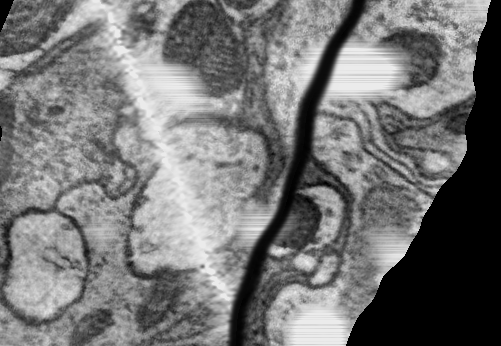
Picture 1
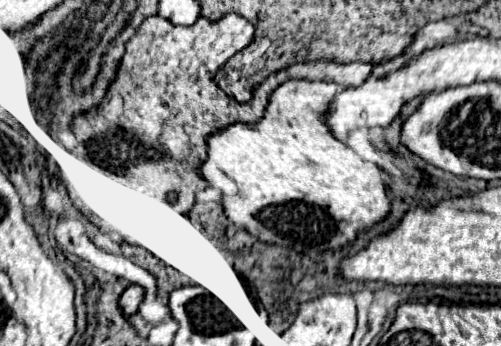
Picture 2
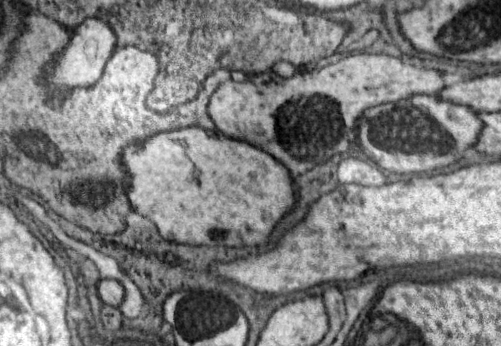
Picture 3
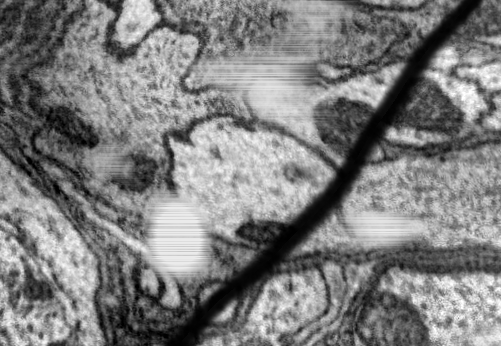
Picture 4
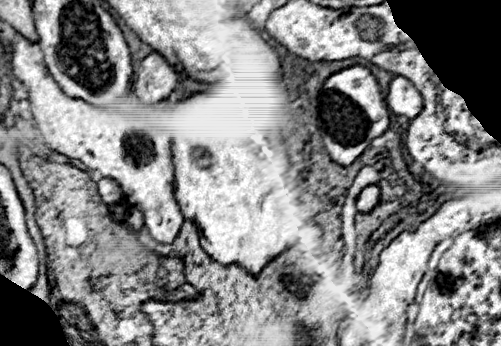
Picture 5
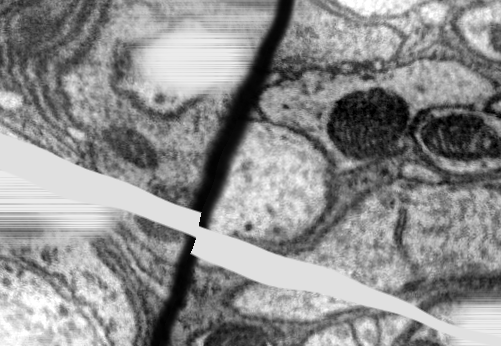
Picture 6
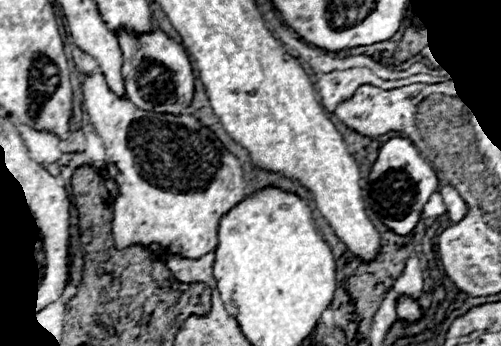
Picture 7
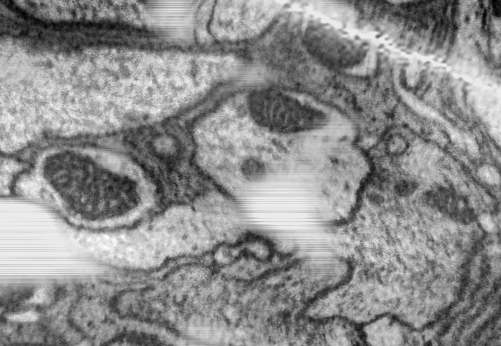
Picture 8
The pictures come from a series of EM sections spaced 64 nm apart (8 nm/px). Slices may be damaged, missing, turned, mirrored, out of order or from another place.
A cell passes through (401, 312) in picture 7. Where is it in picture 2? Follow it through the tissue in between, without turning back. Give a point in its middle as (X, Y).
(132, 297)

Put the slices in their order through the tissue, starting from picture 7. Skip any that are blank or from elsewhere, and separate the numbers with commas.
7, 1, 6, 3, 4, 5, 8, 2

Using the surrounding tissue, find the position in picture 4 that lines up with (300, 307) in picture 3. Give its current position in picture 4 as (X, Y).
(292, 277)

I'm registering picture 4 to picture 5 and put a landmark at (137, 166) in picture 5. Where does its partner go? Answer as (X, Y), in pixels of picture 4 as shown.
(335, 113)

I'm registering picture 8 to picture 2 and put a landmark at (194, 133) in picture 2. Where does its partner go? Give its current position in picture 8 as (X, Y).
(364, 210)

